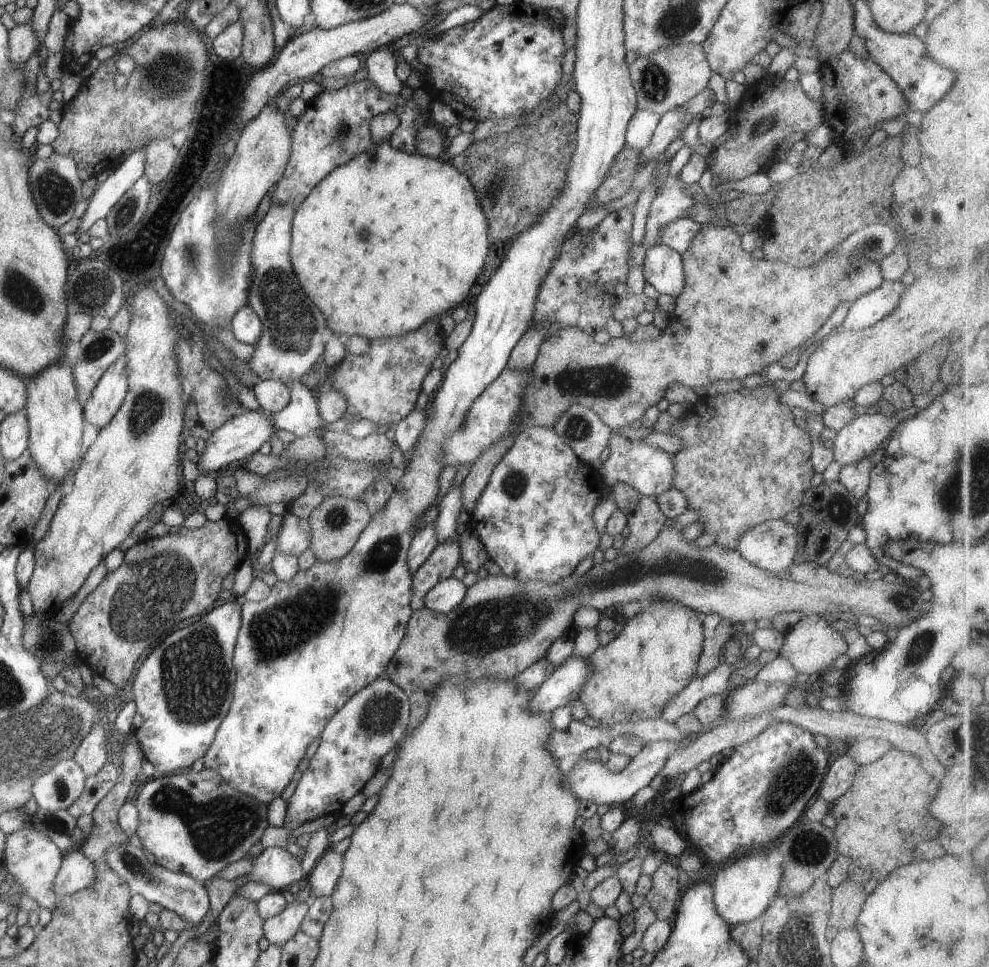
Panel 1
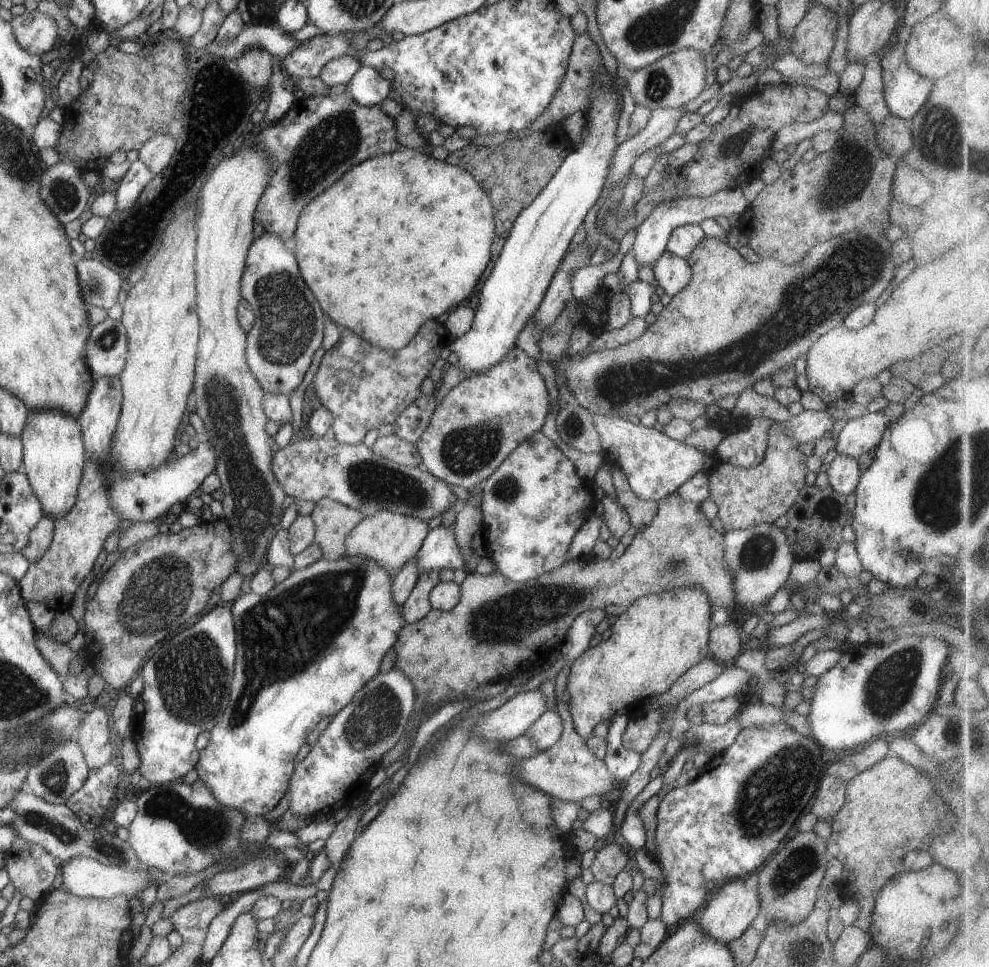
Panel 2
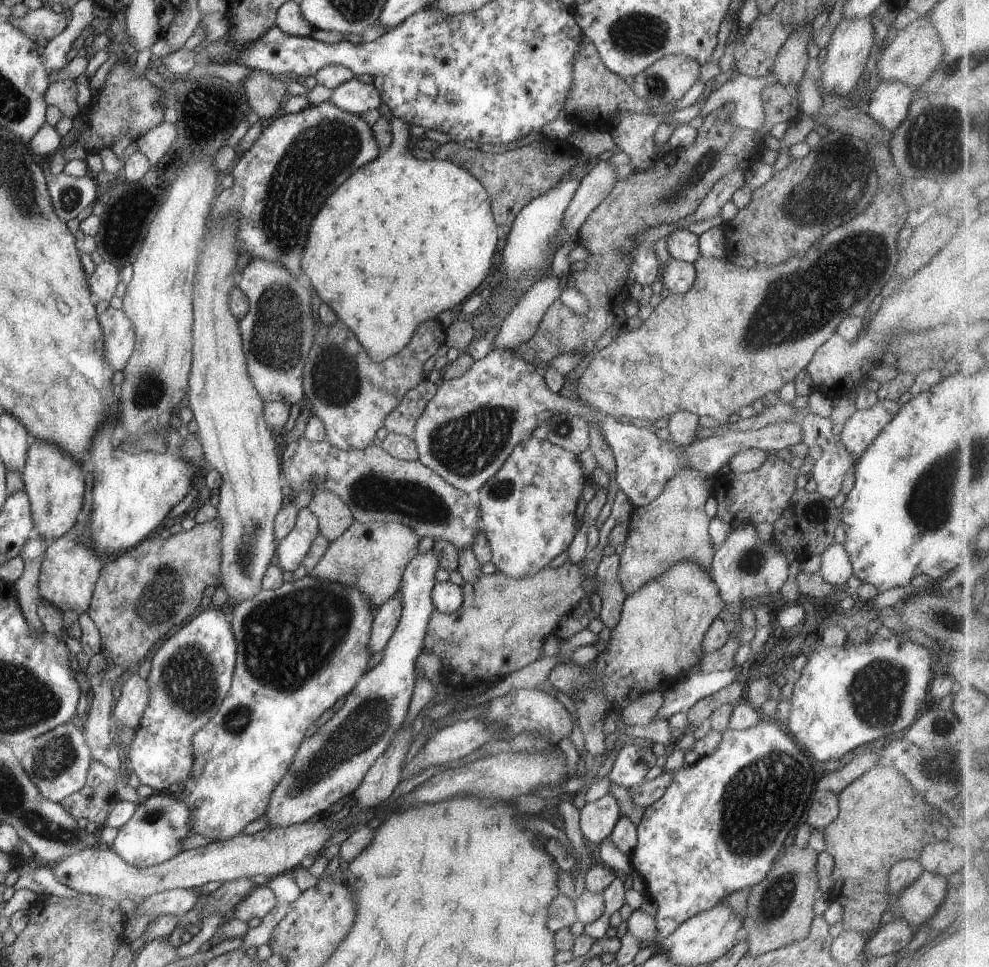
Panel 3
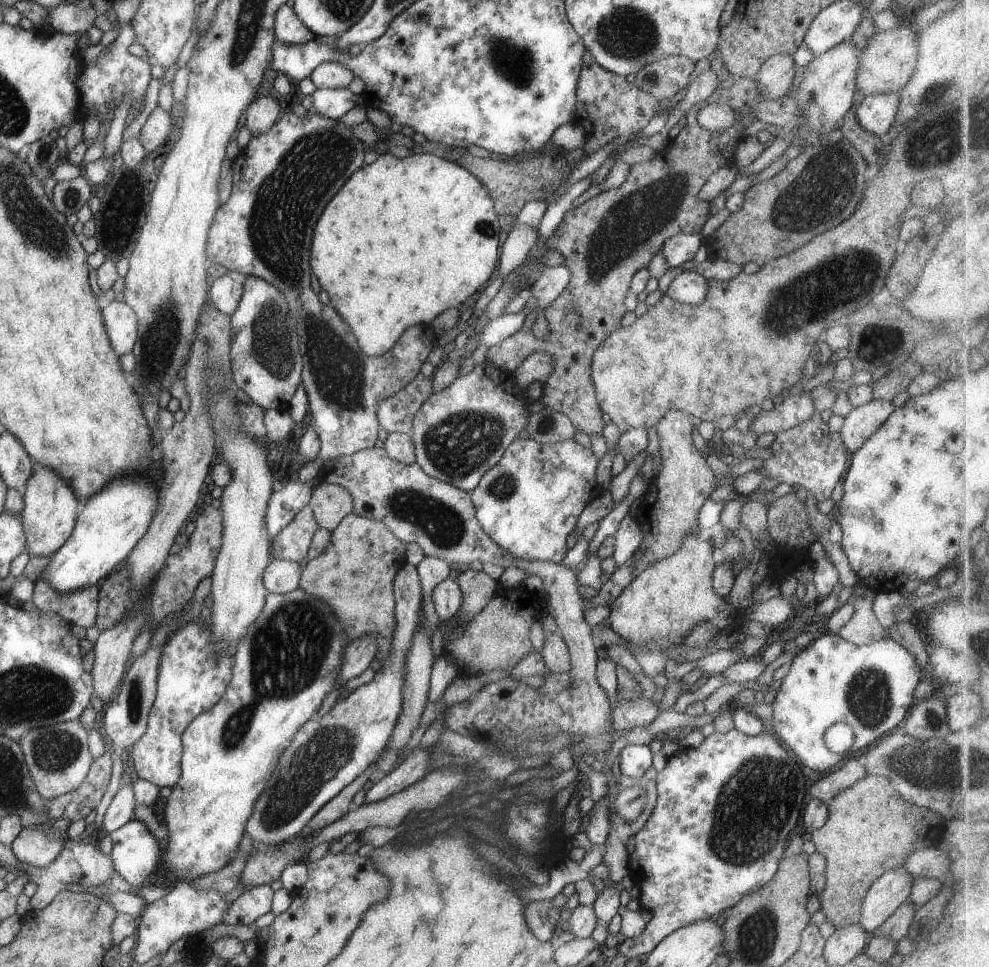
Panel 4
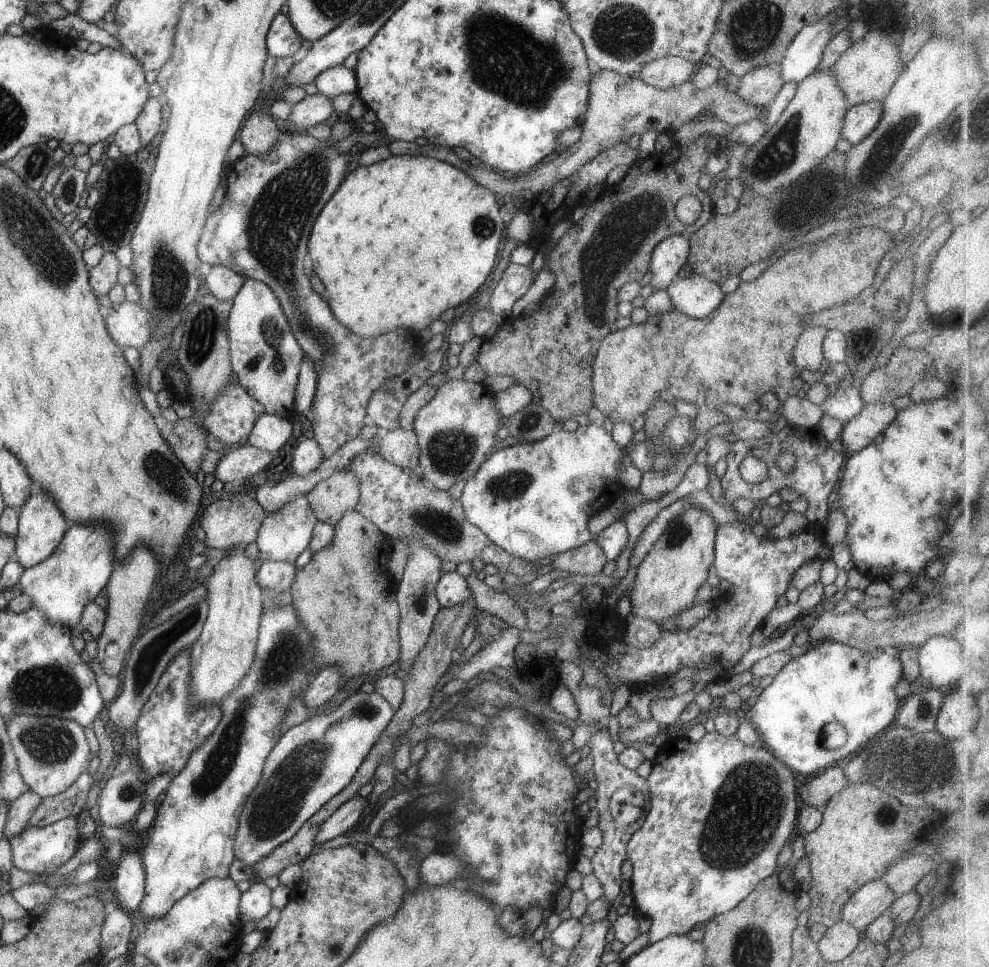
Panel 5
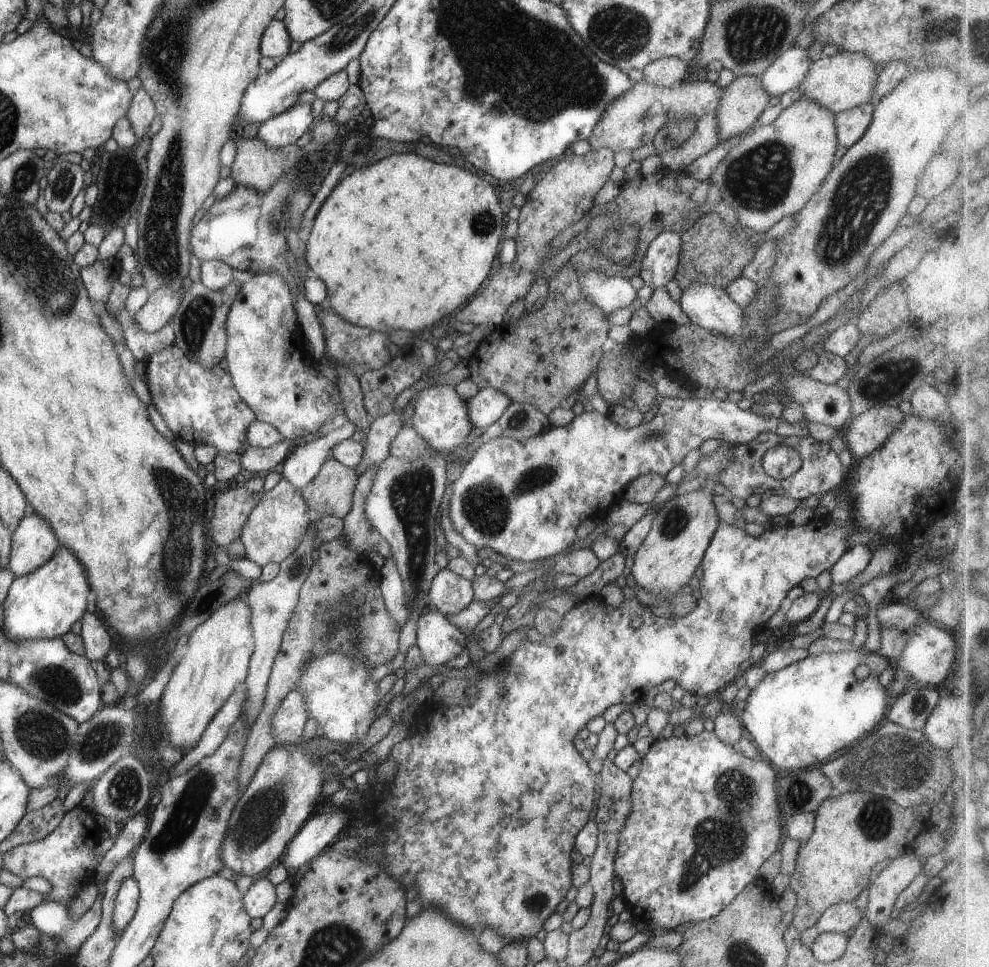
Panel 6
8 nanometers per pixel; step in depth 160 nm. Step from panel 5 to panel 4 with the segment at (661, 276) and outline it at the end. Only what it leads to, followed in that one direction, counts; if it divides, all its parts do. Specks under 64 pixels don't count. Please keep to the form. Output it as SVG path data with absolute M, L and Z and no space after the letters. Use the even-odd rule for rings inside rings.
M678 233L664 242L660 253L670 267L680 268L682 264L693 260L704 241L702 235L696 233Z

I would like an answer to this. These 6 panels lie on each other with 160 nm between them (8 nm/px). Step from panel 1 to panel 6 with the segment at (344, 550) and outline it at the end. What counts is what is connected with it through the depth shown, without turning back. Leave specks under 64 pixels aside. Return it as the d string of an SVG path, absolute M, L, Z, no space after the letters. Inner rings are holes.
M329 458L310 484L301 488L306 504L318 516L343 519L353 505L358 478L356 469Z

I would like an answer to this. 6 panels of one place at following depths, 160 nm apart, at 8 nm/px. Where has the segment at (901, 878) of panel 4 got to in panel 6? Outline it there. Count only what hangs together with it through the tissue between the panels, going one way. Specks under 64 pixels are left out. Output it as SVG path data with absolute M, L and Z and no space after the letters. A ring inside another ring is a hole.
M856 900L844 901L827 908L818 919L816 927L819 933L837 932L851 937L864 918L866 916L860 912Z

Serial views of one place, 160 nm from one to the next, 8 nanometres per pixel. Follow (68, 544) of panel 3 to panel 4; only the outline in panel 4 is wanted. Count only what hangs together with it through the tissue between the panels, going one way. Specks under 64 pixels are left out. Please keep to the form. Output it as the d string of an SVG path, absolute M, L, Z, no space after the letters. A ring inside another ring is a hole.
M40 577L34 583L32 602L40 611L43 613L53 612L63 618L66 623L85 628L85 630L95 626L100 585L61 593L46 577Z

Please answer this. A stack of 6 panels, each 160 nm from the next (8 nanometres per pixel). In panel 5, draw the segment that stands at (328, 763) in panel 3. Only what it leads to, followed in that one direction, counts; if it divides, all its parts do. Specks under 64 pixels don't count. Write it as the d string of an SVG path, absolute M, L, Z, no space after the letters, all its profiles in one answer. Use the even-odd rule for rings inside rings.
M358 691L332 712L314 716L286 730L270 750L258 786L246 798L234 838L234 856L252 868L290 840L306 820L354 779L394 714L380 693Z

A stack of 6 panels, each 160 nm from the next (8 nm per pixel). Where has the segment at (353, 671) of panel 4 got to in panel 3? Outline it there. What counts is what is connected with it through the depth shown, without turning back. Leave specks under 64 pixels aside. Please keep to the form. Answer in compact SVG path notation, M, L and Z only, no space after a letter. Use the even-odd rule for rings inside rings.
M398 592L377 608L369 640L371 654L384 649L392 638L401 617L402 605L402 597Z

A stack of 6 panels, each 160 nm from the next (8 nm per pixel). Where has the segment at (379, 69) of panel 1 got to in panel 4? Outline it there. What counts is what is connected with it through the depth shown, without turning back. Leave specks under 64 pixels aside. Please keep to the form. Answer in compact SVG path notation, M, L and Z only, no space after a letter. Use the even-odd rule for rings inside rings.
M349 87L316 89L306 102L311 111L340 121L346 112L357 105L356 95Z

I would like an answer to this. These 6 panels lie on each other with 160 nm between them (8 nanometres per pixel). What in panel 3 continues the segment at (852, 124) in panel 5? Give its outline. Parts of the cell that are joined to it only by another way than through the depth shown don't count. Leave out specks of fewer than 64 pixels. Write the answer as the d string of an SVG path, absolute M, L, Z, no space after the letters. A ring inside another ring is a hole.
M882 81L870 95L865 112L870 113L881 127L893 132L906 120L915 90L903 82Z

